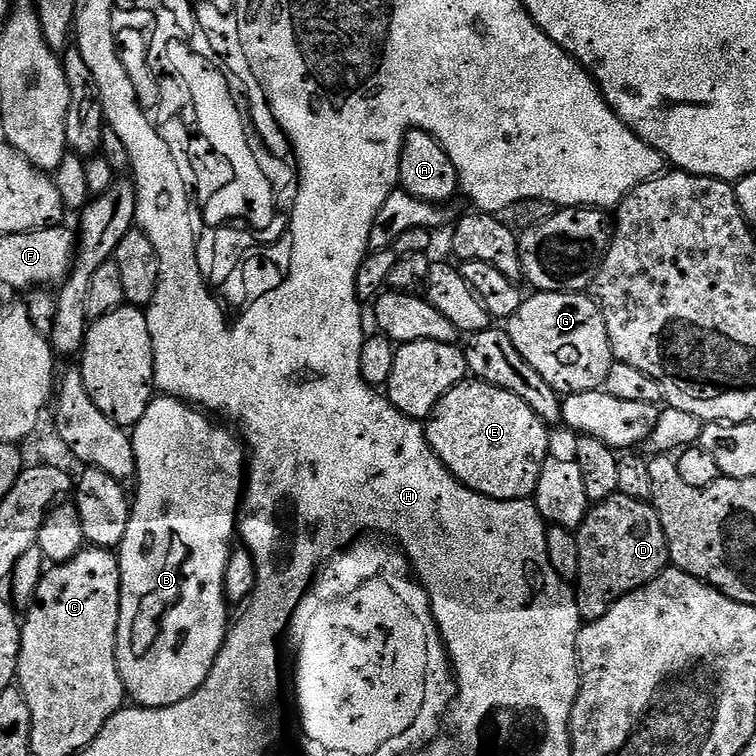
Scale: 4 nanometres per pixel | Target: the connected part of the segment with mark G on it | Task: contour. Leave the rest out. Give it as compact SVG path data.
M536 292L529 295L518 306L518 314L506 321L506 330L510 334L510 342L514 342L518 354L554 386L561 394L573 392L595 392L603 389L606 378L610 374L614 357L610 346L610 334L606 334L606 322L599 303L591 295L583 292Z

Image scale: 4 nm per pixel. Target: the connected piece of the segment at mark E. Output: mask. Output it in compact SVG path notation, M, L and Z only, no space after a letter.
M465 378L458 386L454 386L454 390L450 390L450 394L446 394L442 402L434 406L423 427L429 446L450 472L470 490L495 500L529 499L536 491L542 466L550 455L549 425L542 423L538 414L534 414L534 410L530 410L522 398L502 390L497 384L475 378Z

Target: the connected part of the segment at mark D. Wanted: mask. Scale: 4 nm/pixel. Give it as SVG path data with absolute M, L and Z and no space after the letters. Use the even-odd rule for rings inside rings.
M617 494L593 503L575 533L580 572L574 591L581 621L602 618L618 598L646 586L669 567L666 534L647 500Z

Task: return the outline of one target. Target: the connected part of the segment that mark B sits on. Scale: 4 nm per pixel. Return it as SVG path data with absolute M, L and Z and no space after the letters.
M160 394L152 399L146 414L142 414L142 418L130 432L136 455L134 484L137 488L136 496L134 492L134 499L130 504L132 517L126 526L126 534L118 549L120 557L120 617L118 618L118 634L116 635L116 661L127 699L133 705L142 708L165 708L190 698L190 694L194 694L194 690L198 690L198 686L202 686L202 682L206 682L206 678L222 650L224 640L228 637L230 605L224 596L224 579L226 578L226 562L230 562L230 554L238 536L240 505L244 498L246 483L246 444L231 427L228 429L223 428L220 424L212 424L212 420L211 415L205 414L201 409L189 404L187 400L180 400L177 396Z

